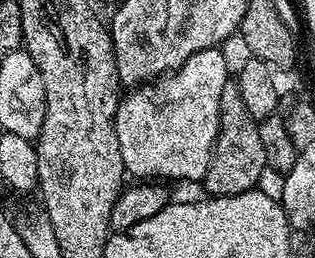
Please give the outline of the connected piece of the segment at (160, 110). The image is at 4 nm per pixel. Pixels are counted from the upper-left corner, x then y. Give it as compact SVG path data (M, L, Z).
M209 47L188 57L177 71L127 90L114 113L114 132L126 175L135 175L138 181L162 177L158 175L200 181L214 152L220 125L220 92L227 81L225 53Z

